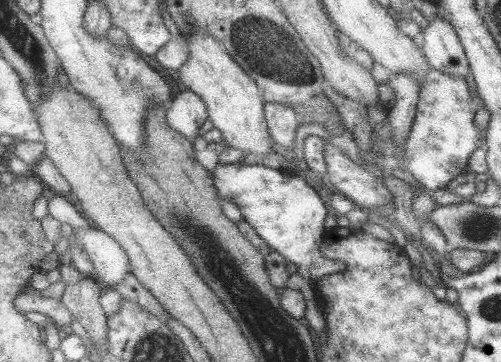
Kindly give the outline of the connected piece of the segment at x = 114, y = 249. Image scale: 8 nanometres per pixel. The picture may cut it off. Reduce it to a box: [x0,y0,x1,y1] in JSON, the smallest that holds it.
[69,228,133,289]

